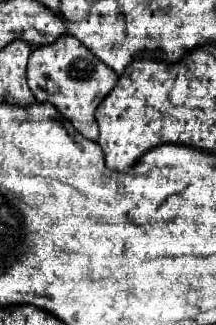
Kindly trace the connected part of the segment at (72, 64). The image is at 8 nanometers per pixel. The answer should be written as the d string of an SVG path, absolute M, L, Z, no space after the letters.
M63 34L51 46L37 46L29 56L27 82L37 102L53 104L57 110L61 110L61 116L75 126L77 132L81 132L89 140L97 140L99 132L95 110L109 94L109 90L113 90L117 74L97 56L93 56L77 38Z

